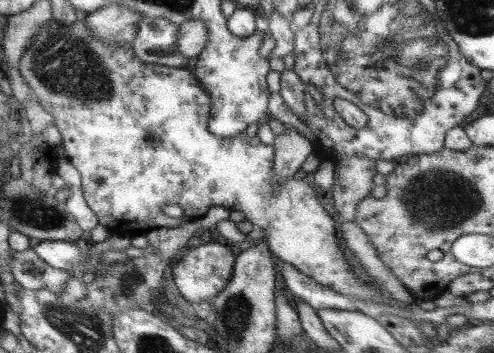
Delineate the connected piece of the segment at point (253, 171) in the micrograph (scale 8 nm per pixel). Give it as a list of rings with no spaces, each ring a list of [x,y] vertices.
[[[78,16],[76,20],[73,20],[71,24],[59,24],[53,18],[48,22],[48,25],[41,29],[32,38],[31,44],[23,51],[21,59],[19,60],[19,72],[21,76],[27,80],[26,84],[41,108],[45,109],[47,113],[53,117],[53,126],[57,127],[58,133],[61,136],[60,144],[64,149],[64,154],[67,160],[70,161],[71,166],[77,169],[80,174],[80,185],[81,192],[87,207],[93,212],[93,215],[97,216],[99,226],[103,226],[106,230],[112,234],[122,234],[129,237],[135,236],[135,234],[145,233],[151,229],[157,229],[161,227],[173,228],[177,227],[180,218],[172,219],[161,213],[161,205],[163,204],[177,204],[183,210],[182,218],[196,219],[199,216],[203,216],[207,213],[207,210],[211,206],[221,206],[230,211],[239,211],[243,213],[243,220],[251,222],[254,226],[262,228],[264,233],[265,242],[269,252],[280,258],[283,262],[291,264],[293,268],[297,269],[301,274],[313,278],[317,284],[321,286],[327,286],[343,294],[343,296],[353,296],[357,300],[363,300],[363,302],[369,302],[369,304],[384,305],[377,298],[379,298],[379,292],[377,288],[369,283],[361,281],[351,271],[351,266],[345,261],[343,257],[342,247],[339,246],[339,242],[335,238],[335,222],[331,219],[331,216],[323,210],[321,203],[316,198],[315,191],[312,185],[307,184],[304,180],[295,179],[293,176],[283,180],[283,182],[271,182],[273,176],[273,147],[271,145],[262,143],[256,136],[250,138],[247,136],[245,131],[231,136],[231,138],[217,138],[207,130],[207,119],[209,109],[211,108],[211,100],[209,95],[199,85],[199,82],[190,74],[186,69],[180,68],[163,68],[157,64],[145,64],[140,62],[135,56],[133,56],[133,50],[131,50],[131,43],[123,42],[121,46],[107,46],[103,44],[101,40],[97,40],[95,36],[89,34],[87,26],[82,22],[82,16]]]

